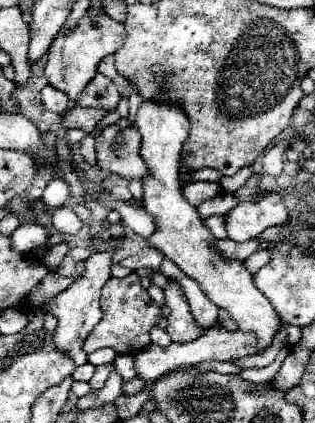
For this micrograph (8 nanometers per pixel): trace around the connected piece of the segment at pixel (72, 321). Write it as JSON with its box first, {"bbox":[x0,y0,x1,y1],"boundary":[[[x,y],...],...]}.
{"bbox":[45,243,121,365],"boundary":[[[115,243],[113,247],[109,247],[107,251],[97,251],[91,257],[85,259],[85,271],[79,279],[75,279],[75,283],[71,283],[65,291],[61,291],[55,299],[51,299],[45,309],[51,311],[59,323],[55,329],[55,345],[61,347],[63,351],[69,351],[75,365],[83,365],[87,363],[87,355],[81,349],[81,341],[93,331],[93,327],[101,321],[101,305],[99,305],[99,297],[101,297],[101,289],[103,285],[111,279],[111,265],[113,265],[113,255],[119,249],[121,243]]]}

